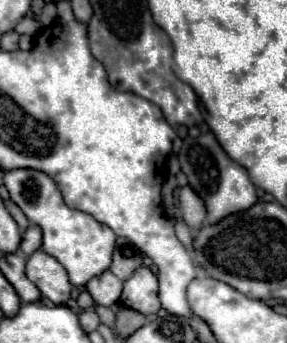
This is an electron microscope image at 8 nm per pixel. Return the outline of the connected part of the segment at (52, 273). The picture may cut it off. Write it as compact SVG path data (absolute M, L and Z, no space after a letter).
M36 250L26 262L26 276L38 286L42 296L54 304L66 304L72 296L72 284L66 268L42 250Z

